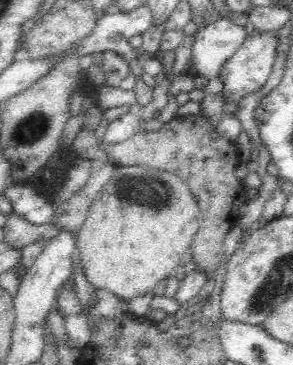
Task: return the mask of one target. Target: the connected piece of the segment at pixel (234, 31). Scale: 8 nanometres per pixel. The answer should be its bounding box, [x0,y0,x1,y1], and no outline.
[189,17,246,80]

